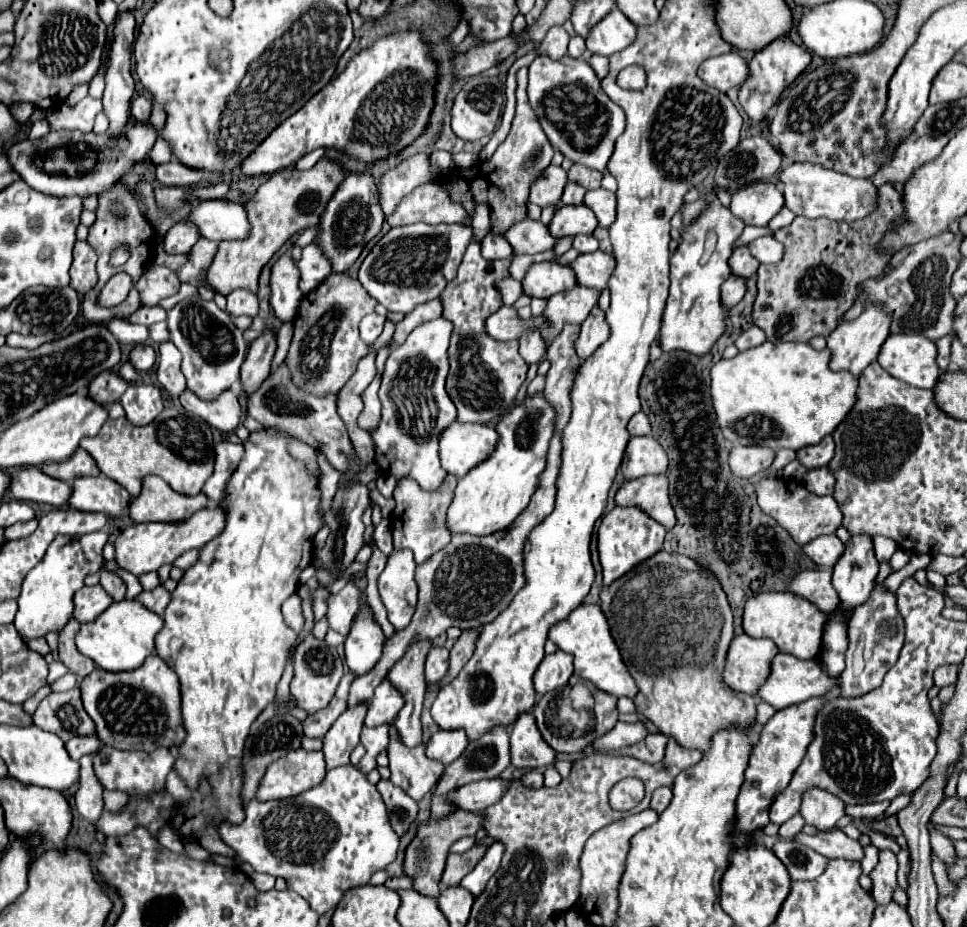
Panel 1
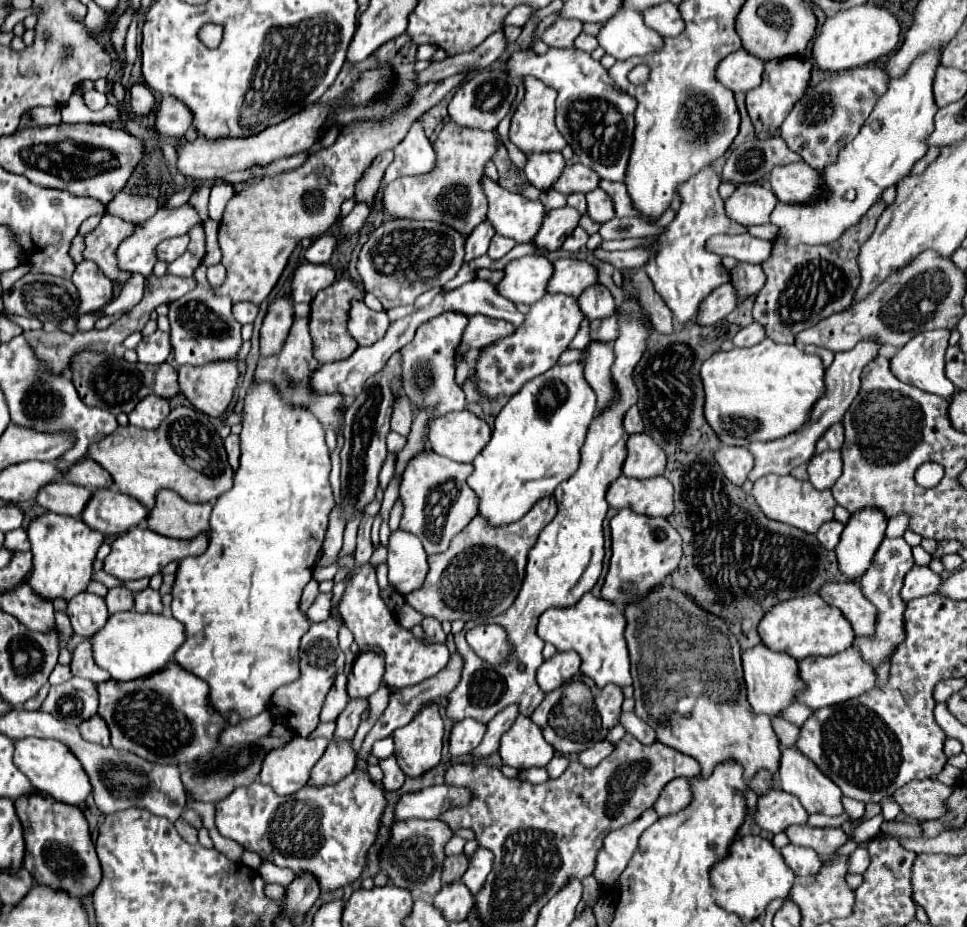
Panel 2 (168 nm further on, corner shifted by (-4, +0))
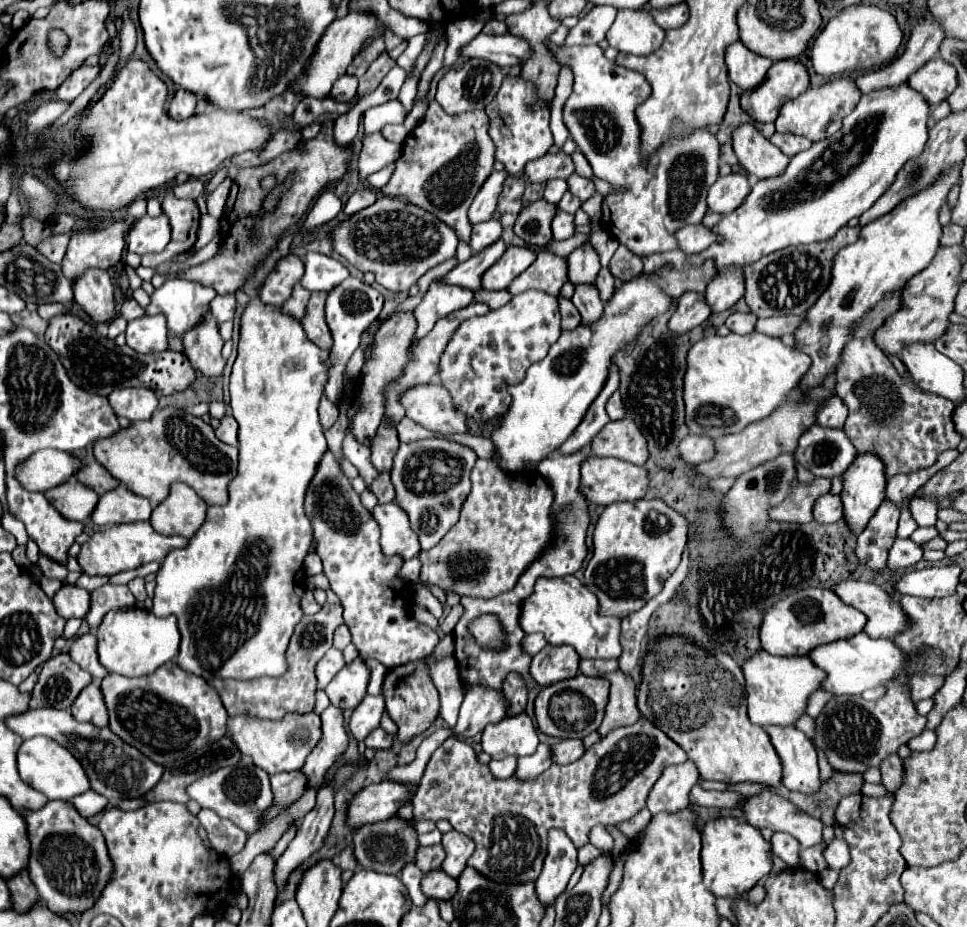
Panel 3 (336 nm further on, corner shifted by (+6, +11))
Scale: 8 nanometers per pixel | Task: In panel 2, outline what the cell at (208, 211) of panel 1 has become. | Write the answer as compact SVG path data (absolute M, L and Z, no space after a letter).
M182 204L178 208L160 208L150 220L146 220L144 224L138 226L138 230L126 238L120 248L118 248L118 266L122 270L130 270L130 272L138 272L142 276L150 276L152 274L152 268L154 264L158 262L156 258L156 246L164 240L164 238L172 238L176 234L188 234L192 230L192 226L196 224L204 224L200 214L196 212L196 208L192 204Z

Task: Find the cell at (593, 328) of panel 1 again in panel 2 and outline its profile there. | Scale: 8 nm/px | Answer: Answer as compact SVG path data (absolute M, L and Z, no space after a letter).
M596 284L596 286L588 288L588 290L584 290L578 296L578 302L580 302L580 310L590 320L596 320L596 318L604 320L604 318L610 318L616 312L614 298L608 292L608 288L602 286L602 284Z

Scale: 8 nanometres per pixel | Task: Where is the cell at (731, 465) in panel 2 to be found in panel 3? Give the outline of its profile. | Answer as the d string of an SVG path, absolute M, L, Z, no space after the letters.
M688 435L688 437L684 437L680 441L678 455L688 465L712 459L712 455L714 455L714 441L704 437L704 435Z

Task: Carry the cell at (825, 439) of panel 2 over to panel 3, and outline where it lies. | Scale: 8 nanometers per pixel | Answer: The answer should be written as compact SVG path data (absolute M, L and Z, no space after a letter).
M832 393L816 411L816 423L822 427L844 427L844 421L848 417L848 407L844 401Z

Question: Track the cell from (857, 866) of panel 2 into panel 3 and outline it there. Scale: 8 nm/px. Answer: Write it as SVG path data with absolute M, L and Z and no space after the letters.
M834 839L826 851L824 851L824 859L828 863L828 869L842 869L850 863L850 855L848 855L848 845L844 845L840 839Z

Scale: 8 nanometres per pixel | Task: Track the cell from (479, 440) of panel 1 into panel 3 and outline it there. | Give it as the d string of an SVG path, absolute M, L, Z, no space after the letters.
M438 383L414 385L400 395L406 417L438 433L466 433L466 417L454 409L448 391Z

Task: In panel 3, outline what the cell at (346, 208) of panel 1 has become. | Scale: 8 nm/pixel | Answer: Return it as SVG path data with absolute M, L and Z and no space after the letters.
M386 125L386 127L382 129L382 135L384 135L388 141L402 143L402 141L406 139L408 131L406 131L406 127L404 127L404 125Z

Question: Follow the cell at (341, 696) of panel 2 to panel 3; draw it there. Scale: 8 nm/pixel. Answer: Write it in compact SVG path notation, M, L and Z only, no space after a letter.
M328 649L326 651L326 655L318 661L318 665L316 665L316 677L318 677L318 687L320 689L324 689L330 681L332 681L332 677L342 669L346 665L346 661L344 661L344 655L342 655L342 651L340 649Z

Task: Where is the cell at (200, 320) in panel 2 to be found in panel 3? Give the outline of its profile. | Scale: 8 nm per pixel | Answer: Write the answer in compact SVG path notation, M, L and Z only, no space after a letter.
M170 277L152 293L150 305L144 311L146 315L166 315L168 329L174 335L182 335L202 319L214 297L216 291L212 287Z

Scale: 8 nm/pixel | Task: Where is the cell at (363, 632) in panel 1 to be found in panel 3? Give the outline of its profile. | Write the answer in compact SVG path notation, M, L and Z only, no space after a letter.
M356 659L354 663L342 667L326 687L332 705L340 709L354 709L366 695L368 679L370 671L362 659Z

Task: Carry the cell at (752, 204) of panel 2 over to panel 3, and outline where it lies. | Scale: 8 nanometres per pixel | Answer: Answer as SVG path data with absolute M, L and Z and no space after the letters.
M730 173L726 177L718 177L718 181L708 191L708 209L714 213L732 213L742 205L744 197L750 193L748 177L742 173Z

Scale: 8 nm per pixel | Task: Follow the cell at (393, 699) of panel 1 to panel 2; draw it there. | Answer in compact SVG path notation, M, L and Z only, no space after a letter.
M454 652L454 654L450 654L450 662L446 664L446 668L444 668L444 670L440 670L434 678L428 678L428 680L424 680L424 682L420 682L420 684L414 684L414 686L406 686L406 688L402 688L402 690L392 690L394 694L390 694L390 702L388 702L386 710L382 712L382 716L376 720L376 724L372 726L372 730L368 732L368 736L364 738L358 758L368 760L370 750L372 750L372 744L374 744L376 740L390 736L396 728L406 726L406 724L414 718L414 714L418 714L420 710L424 710L426 706L430 706L430 704L432 704L432 702L436 702L438 698L448 696L448 694L450 694L450 690L454 690L454 686L458 686L458 678L460 678L460 674L462 674L462 666L464 666L462 656L460 656L458 652Z

